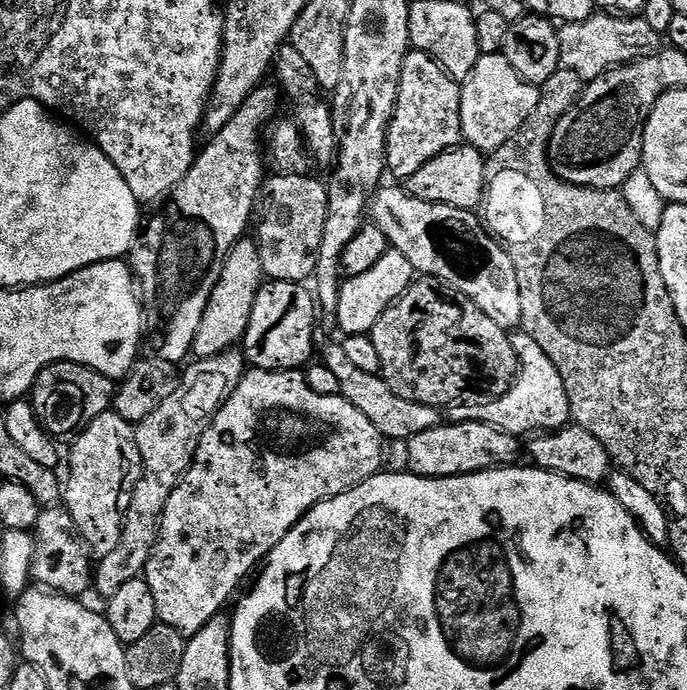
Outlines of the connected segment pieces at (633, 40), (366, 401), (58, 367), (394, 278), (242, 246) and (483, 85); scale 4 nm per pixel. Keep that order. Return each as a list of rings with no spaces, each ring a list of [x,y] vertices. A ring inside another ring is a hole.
[[[595,14],[588,20],[565,24],[559,29],[560,63],[585,80],[597,80],[612,68],[623,68],[642,58],[655,56],[662,48],[662,34],[642,18]]]
[[[336,342],[336,344],[330,345],[322,356],[322,363],[329,367],[331,373],[338,378],[341,386],[339,395],[349,400],[354,406],[358,406],[358,410],[362,410],[362,414],[366,414],[366,418],[370,418],[370,422],[374,422],[374,426],[385,441],[406,442],[410,438],[414,438],[414,434],[422,434],[422,430],[434,430],[440,427],[442,423],[440,408],[410,402],[406,398],[394,394],[394,390],[390,390],[390,386],[385,382],[383,376],[358,370],[353,363],[346,362],[346,350],[343,343]]]
[[[63,360],[40,371],[32,387],[30,399],[38,422],[47,432],[54,438],[72,438],[88,428],[94,418],[113,407],[116,392],[117,385],[109,376],[98,374],[84,364]]]
[[[395,250],[382,254],[382,258],[378,258],[378,262],[370,266],[370,270],[366,270],[366,274],[347,277],[340,285],[338,310],[334,314],[341,333],[344,336],[369,335],[374,322],[378,322],[378,318],[382,318],[382,314],[386,314],[386,310],[404,296],[413,279],[414,273],[406,254]]]
[[[255,239],[239,240],[230,250],[226,266],[222,266],[220,281],[210,294],[210,302],[206,302],[206,314],[202,314],[202,326],[198,326],[198,334],[191,350],[195,359],[205,360],[223,352],[231,352],[243,341],[246,326],[250,326],[250,310],[254,310],[258,290],[265,282],[260,248]]]
[[[501,53],[480,56],[470,70],[468,77],[460,84],[462,98],[462,134],[463,143],[469,148],[491,154],[496,152],[518,134],[522,122],[534,114],[534,106],[538,106],[539,87],[522,78],[510,62]]]

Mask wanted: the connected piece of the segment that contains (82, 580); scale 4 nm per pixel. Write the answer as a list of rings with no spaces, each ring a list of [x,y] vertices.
[[[48,506],[41,511],[34,529],[32,580],[39,587],[60,596],[84,598],[94,588],[94,557],[86,538],[64,506]]]

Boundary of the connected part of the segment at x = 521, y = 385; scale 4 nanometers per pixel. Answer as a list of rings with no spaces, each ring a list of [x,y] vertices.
[[[517,331],[512,336],[512,345],[516,357],[520,359],[520,371],[517,372],[510,390],[506,394],[485,399],[483,402],[465,402],[449,407],[446,412],[447,419],[454,424],[482,422],[521,438],[537,430],[545,433],[568,427],[572,420],[572,407],[568,391],[562,382],[562,374],[558,374],[558,366],[554,366],[554,362],[546,358],[546,350],[542,350],[542,346],[538,346],[538,342],[534,342],[534,338],[530,338],[528,332]]]

